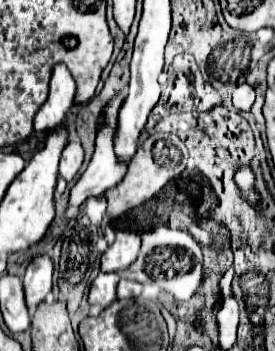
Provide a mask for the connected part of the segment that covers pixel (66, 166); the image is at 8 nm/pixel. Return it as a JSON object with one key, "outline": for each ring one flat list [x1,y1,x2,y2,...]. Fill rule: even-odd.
{"outline":[[71,141,61,155,61,163,59,163,59,175,71,183,75,179,75,175,79,173,83,165,83,147,79,141]]}

